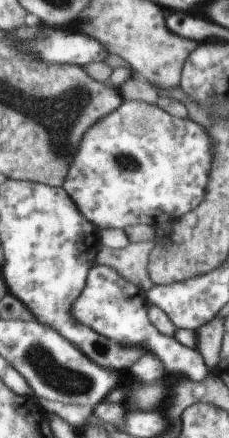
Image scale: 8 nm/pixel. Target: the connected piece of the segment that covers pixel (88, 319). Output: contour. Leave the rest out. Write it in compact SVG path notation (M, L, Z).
M94 264L87 275L86 287L72 304L70 315L80 317L80 321L87 323L87 327L120 347L140 347L143 353L155 355L166 369L166 373L170 373L170 377L183 376L194 382L209 382L209 372L198 351L180 345L173 337L159 333L151 325L150 319L146 319L144 305L144 289L138 289L134 283L122 279L120 273L116 273L108 265Z

